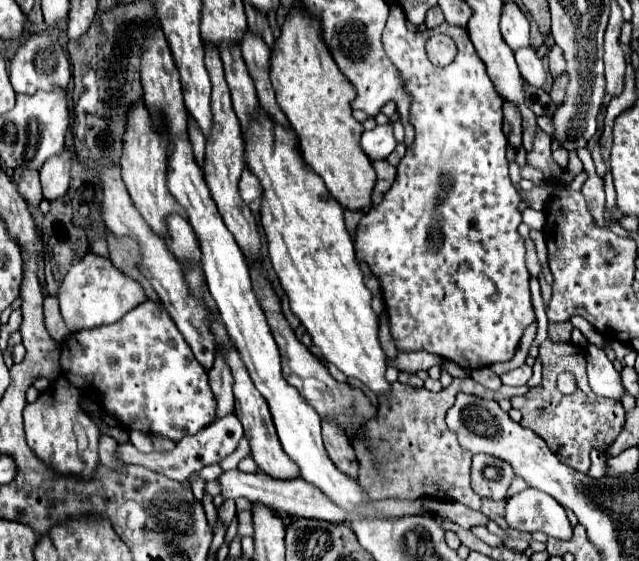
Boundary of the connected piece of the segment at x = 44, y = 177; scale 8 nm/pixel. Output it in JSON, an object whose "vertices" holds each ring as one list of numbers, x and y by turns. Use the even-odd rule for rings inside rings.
{"vertices":[[65,147,65,153,59,153,59,157,49,157,45,165,41,167,41,185,43,185,43,197,47,201,53,201,57,197,63,197,69,189,71,181,71,149]]}

